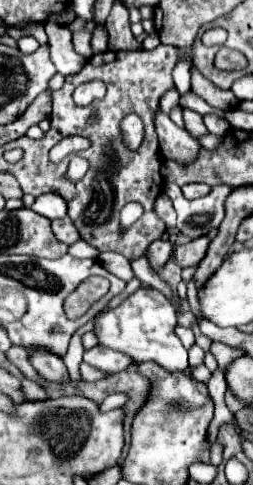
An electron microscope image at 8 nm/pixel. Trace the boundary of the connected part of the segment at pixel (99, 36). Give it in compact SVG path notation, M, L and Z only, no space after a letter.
M97 27L97 29L93 31L93 41L91 41L91 45L93 45L93 51L95 51L95 53L107 51L107 33L105 33L101 27Z

